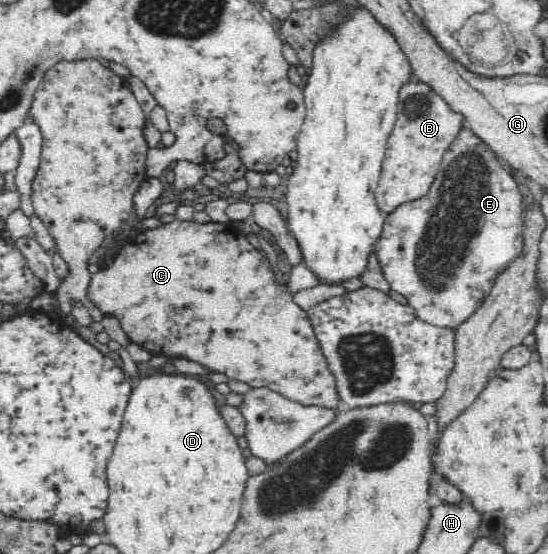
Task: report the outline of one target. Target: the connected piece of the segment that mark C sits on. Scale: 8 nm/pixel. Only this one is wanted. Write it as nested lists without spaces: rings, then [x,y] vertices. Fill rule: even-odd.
[[[173,221],[164,223],[154,230],[140,230],[138,233],[133,233],[128,239],[128,244],[124,244],[120,256],[114,260],[114,266],[106,272],[99,271],[93,274],[89,295],[103,313],[114,313],[120,319],[122,328],[132,343],[149,350],[152,355],[188,358],[188,360],[199,362],[213,372],[225,374],[229,379],[234,378],[234,380],[246,382],[253,388],[272,390],[302,406],[317,406],[324,409],[338,408],[339,402],[335,398],[333,378],[327,372],[326,365],[323,364],[323,357],[319,356],[318,345],[306,312],[292,301],[288,287],[276,282],[264,253],[256,250],[248,241],[246,234],[231,226],[230,223]]]

